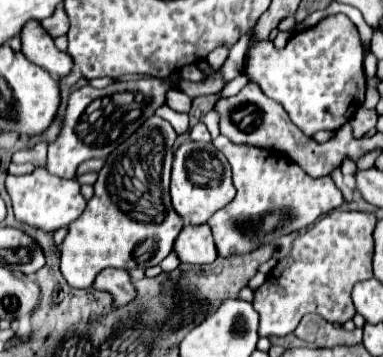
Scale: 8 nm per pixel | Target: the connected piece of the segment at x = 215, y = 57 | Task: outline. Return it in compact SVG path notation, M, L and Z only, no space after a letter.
M216 47L216 51L208 53L202 61L208 63L210 69L216 71L216 69L220 69L220 67L224 65L224 61L226 61L226 57L228 57L228 51L230 51L230 47Z

